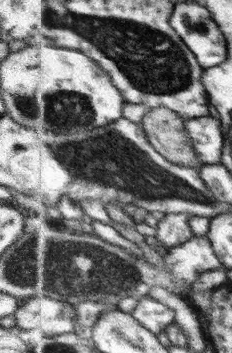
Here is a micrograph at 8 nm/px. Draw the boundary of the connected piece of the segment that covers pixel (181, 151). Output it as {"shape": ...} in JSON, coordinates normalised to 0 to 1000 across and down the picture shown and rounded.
{"shape":[[[655,306],[621,340],[621,360],[655,411],[763,467],[871,482],[884,456],[849,442],[806,343],[746,309]]]}

